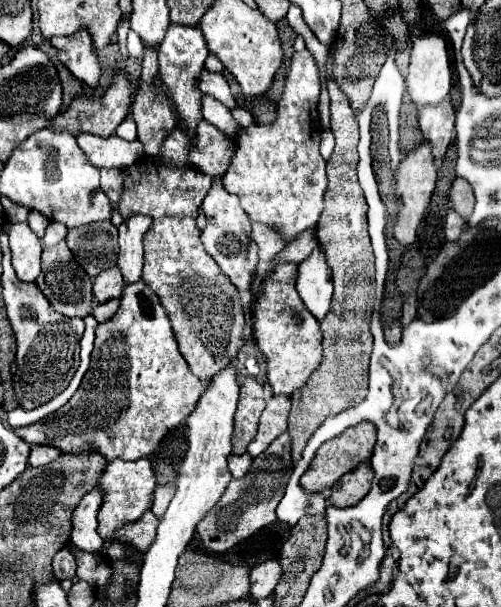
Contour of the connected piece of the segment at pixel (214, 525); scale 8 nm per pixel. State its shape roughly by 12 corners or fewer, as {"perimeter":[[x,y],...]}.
{"perimeter":[[289,435],[253,459],[199,521],[227,551],[271,525],[291,477]]}

